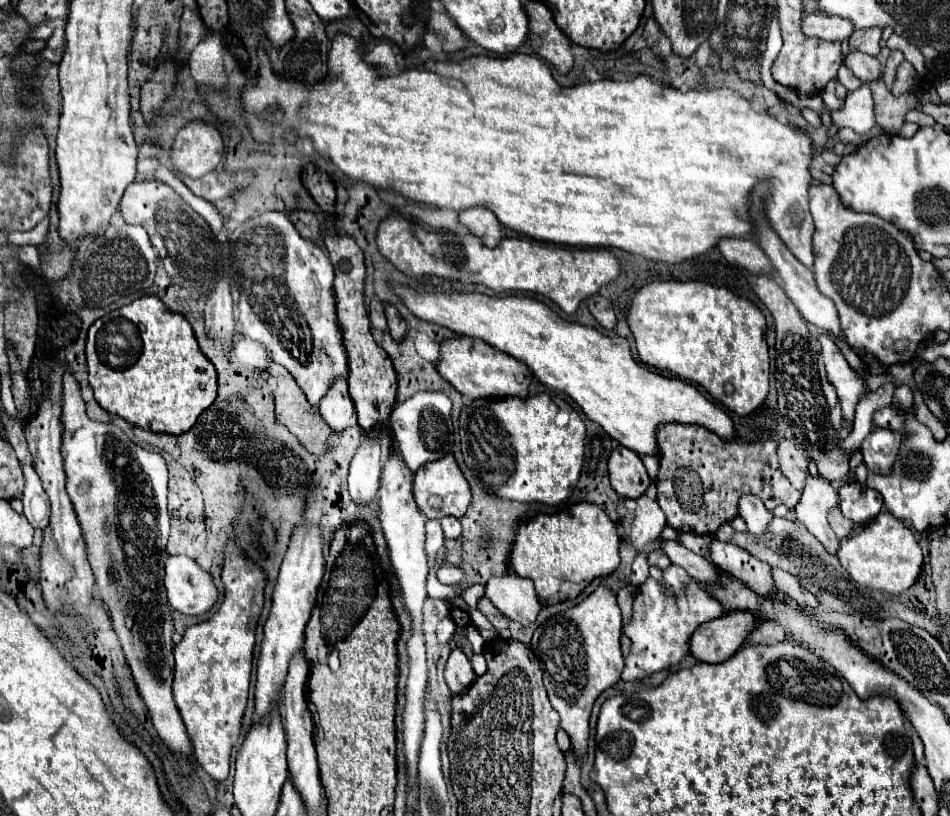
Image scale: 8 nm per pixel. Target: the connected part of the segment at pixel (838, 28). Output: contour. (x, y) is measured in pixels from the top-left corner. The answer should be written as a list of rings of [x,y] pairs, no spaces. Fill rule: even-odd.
[[[810,13],[802,19],[802,31],[808,37],[820,37],[826,41],[844,41],[854,33],[854,25],[848,19],[826,15],[826,13]]]

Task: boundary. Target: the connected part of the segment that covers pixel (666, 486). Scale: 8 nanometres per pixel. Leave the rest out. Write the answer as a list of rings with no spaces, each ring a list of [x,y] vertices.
[[[668,423],[658,429],[660,473],[658,473],[658,503],[672,529],[698,535],[714,535],[716,529],[738,515],[738,497],[750,493],[762,499],[768,511],[778,505],[794,509],[800,491],[782,475],[776,443],[746,443],[742,439],[724,441],[712,431],[698,425]]]

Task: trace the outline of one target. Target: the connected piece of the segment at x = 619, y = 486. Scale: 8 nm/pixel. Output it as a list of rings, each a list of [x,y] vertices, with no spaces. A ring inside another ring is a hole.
[[[616,447],[612,451],[608,459],[608,471],[610,483],[620,497],[638,499],[650,485],[650,477],[642,465],[640,455],[626,447]]]

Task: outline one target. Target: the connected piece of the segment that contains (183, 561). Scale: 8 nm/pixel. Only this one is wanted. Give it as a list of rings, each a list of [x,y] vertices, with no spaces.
[[[174,555],[166,561],[164,585],[168,603],[186,615],[202,615],[218,599],[212,575],[186,555]]]

